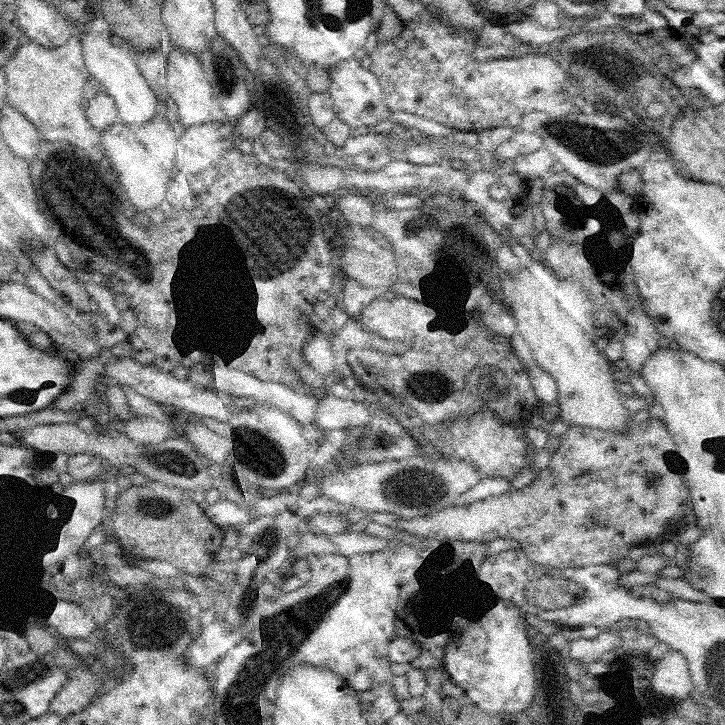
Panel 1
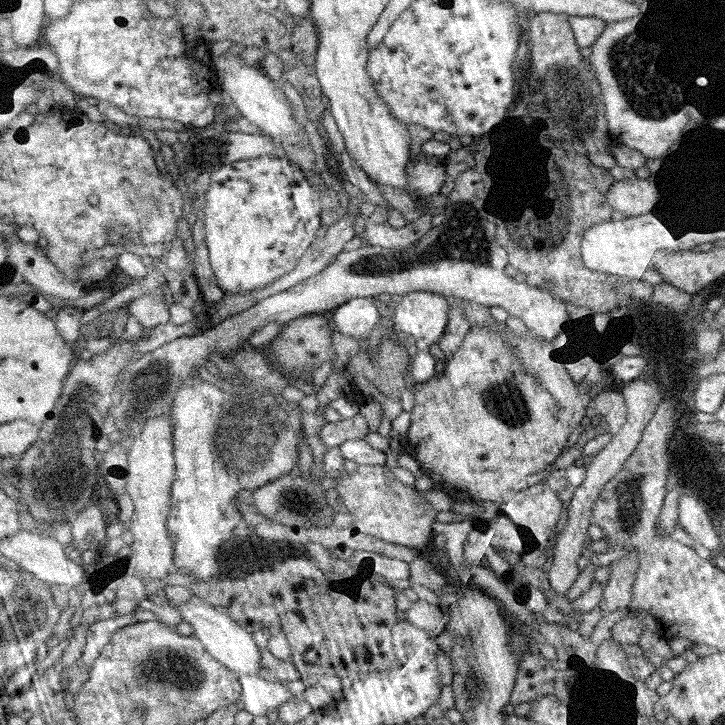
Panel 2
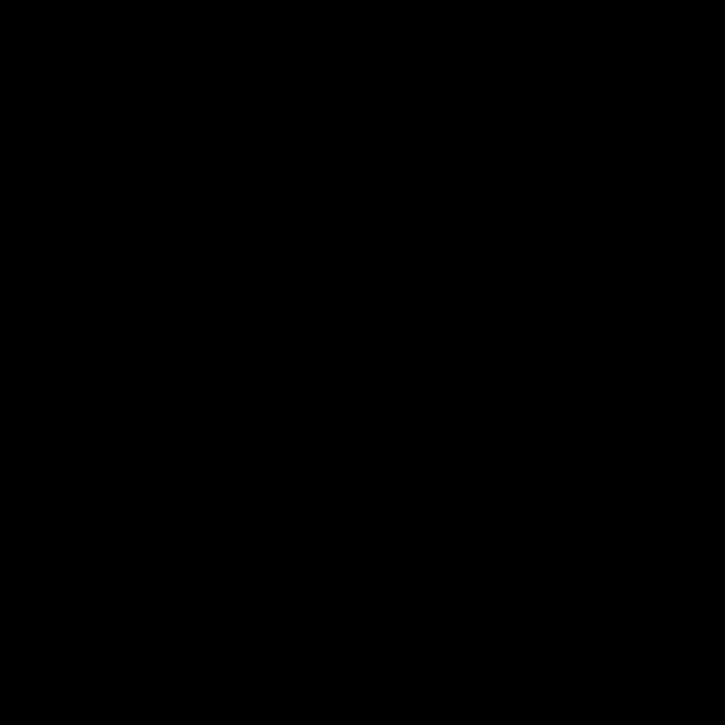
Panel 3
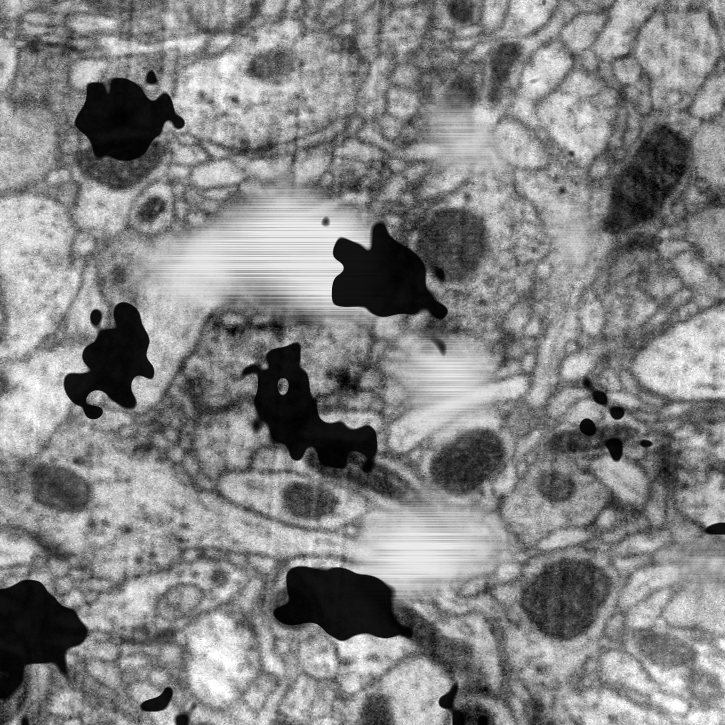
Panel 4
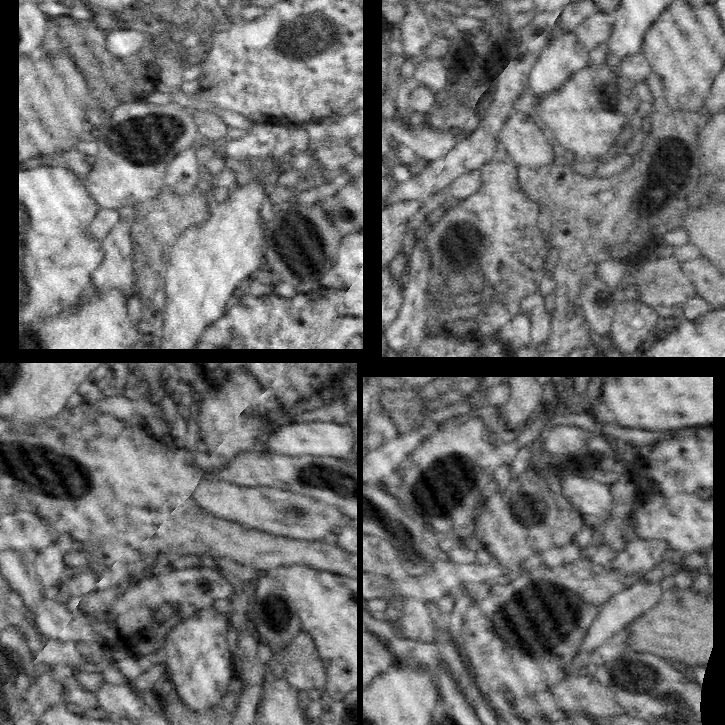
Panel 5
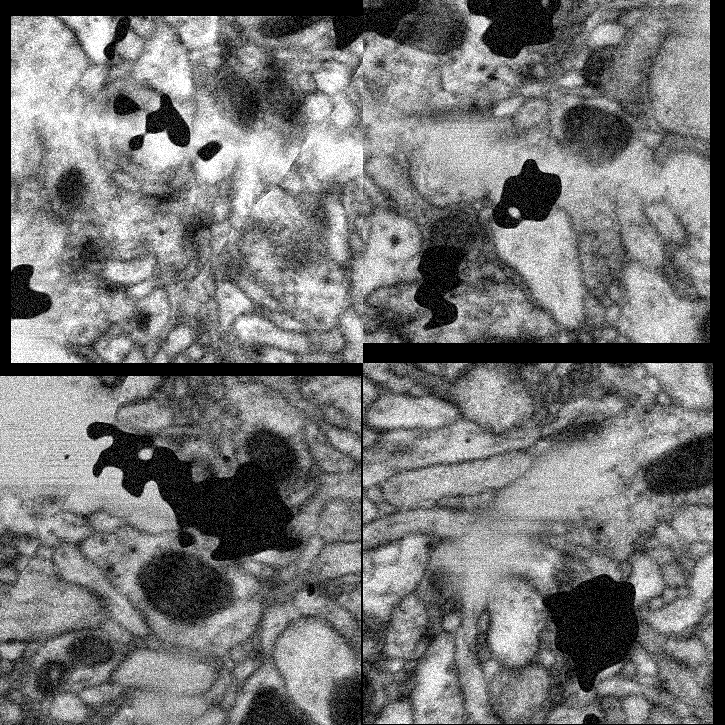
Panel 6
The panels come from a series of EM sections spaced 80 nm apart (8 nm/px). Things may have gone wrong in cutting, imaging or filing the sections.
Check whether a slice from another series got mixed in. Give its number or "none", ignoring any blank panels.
2

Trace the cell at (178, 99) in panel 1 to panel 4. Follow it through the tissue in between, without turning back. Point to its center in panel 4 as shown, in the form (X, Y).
(550, 64)

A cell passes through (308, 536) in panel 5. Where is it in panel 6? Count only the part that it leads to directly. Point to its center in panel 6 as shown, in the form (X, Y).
(425, 487)

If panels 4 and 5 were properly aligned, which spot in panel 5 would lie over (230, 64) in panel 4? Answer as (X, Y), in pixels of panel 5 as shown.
(258, 38)

